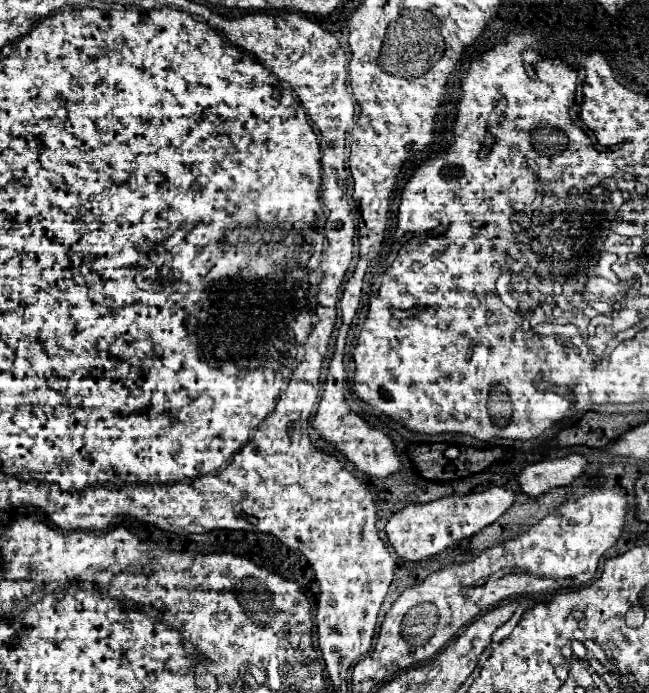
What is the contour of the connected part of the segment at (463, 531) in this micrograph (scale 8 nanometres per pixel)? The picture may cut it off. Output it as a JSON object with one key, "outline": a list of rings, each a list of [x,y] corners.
{"outline":[[[492,486],[488,490],[472,492],[466,496],[444,496],[440,500],[426,502],[426,504],[408,504],[402,510],[398,510],[396,514],[392,514],[392,518],[386,522],[384,530],[388,534],[388,542],[394,546],[394,550],[404,560],[416,562],[416,560],[434,556],[434,554],[444,551],[444,548],[448,548],[454,540],[468,538],[468,536],[476,534],[478,530],[482,530],[484,526],[496,522],[498,516],[504,514],[512,506],[514,498],[516,498],[516,494],[510,488]]]}

